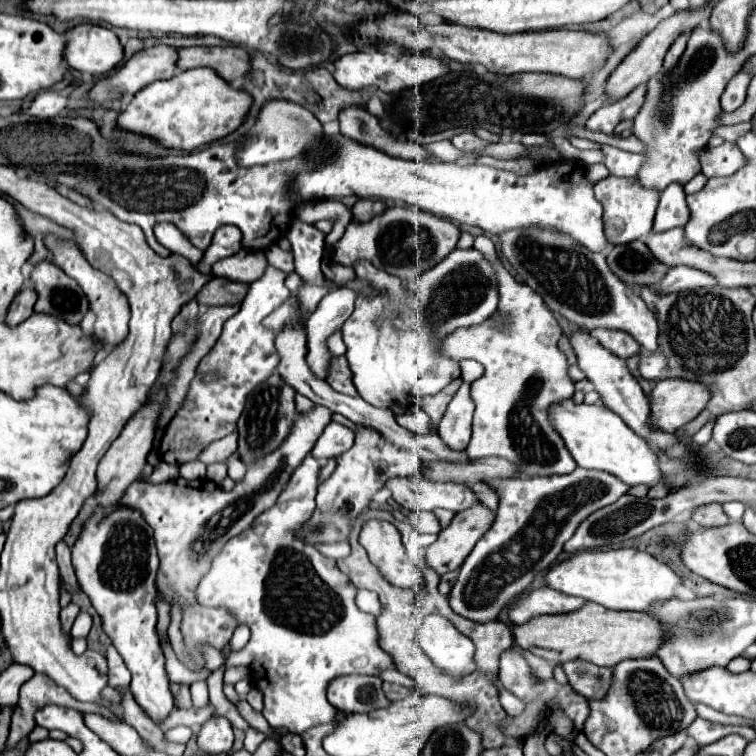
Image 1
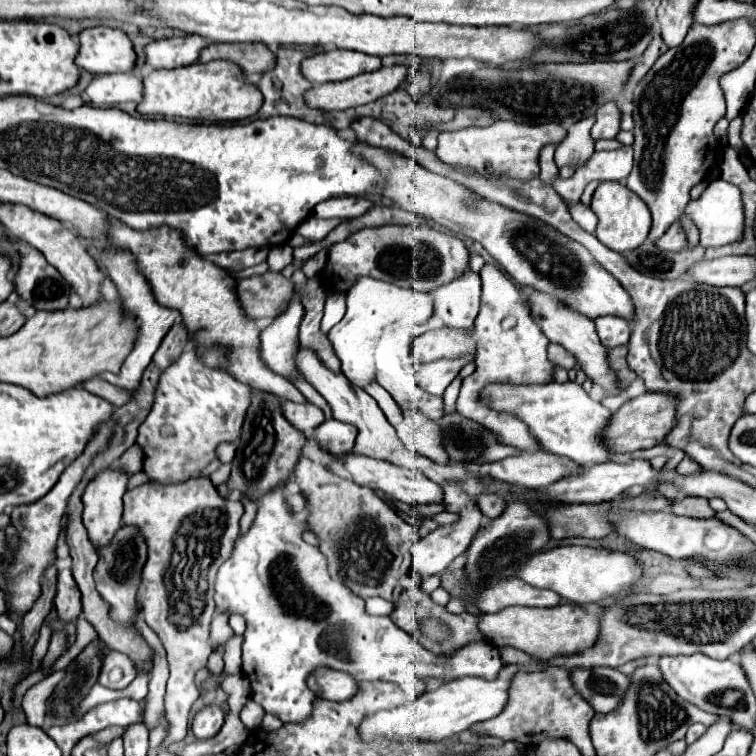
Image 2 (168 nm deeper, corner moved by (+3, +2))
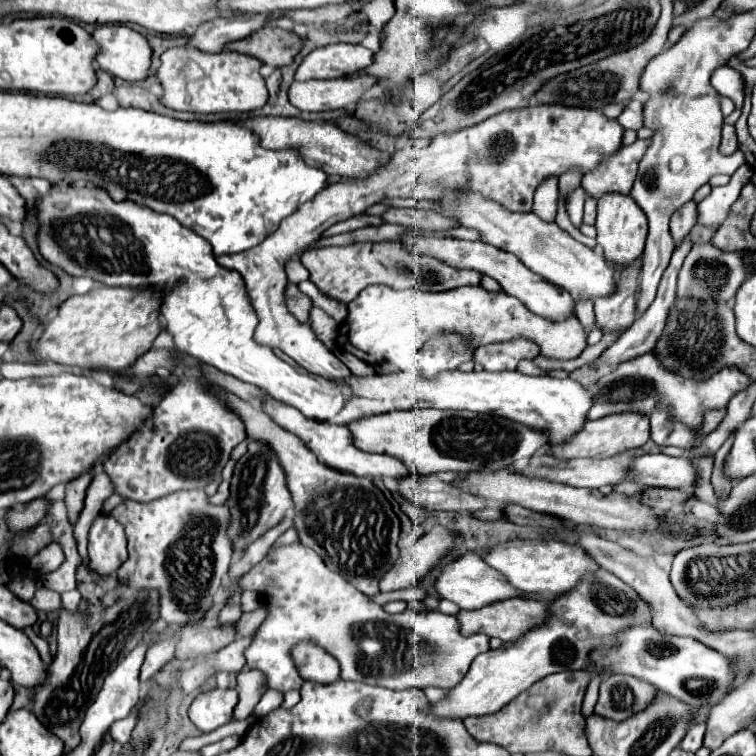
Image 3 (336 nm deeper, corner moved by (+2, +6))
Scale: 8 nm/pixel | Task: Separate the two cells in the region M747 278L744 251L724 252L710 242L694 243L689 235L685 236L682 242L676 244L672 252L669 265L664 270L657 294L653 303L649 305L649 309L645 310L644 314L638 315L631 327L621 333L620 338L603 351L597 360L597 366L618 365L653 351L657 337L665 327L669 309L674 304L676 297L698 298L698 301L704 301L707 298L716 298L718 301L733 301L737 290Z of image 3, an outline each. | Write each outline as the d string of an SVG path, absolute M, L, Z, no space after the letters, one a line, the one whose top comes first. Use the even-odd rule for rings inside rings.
M689 235L685 236L682 242L676 244L672 252L669 265L667 265L667 269L664 270L664 274L661 277L653 303L649 305L649 309L645 310L644 314L636 317L636 320L633 322L631 327L621 333L620 338L618 338L614 344L603 351L602 355L597 360L597 366L603 367L603 365L618 365L619 363L630 361L630 359L634 357L640 357L640 355L646 354L646 352L653 351L657 337L660 336L663 327L665 327L665 321L667 321L669 309L676 300L679 271L681 271L683 261L686 256L689 255L689 251L693 249L693 246L694 242Z
M694 243L679 271L676 297L698 298L698 301L707 298L716 298L718 301L733 301L737 290L743 281L748 278L744 266L744 251L724 252L712 243Z

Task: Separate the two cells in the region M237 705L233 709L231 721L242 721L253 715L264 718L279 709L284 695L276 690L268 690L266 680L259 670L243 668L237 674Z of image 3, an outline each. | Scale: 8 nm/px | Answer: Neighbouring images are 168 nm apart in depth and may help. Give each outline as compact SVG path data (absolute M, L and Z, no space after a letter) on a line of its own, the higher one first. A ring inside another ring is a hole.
M243 668L237 674L238 694L237 705L233 709L231 721L242 721L252 715L254 706L259 703L261 696L267 692L266 680L259 670Z
M268 690L261 696L259 703L254 706L252 715L258 718L264 718L267 714L275 709L279 709L284 695L276 690Z

